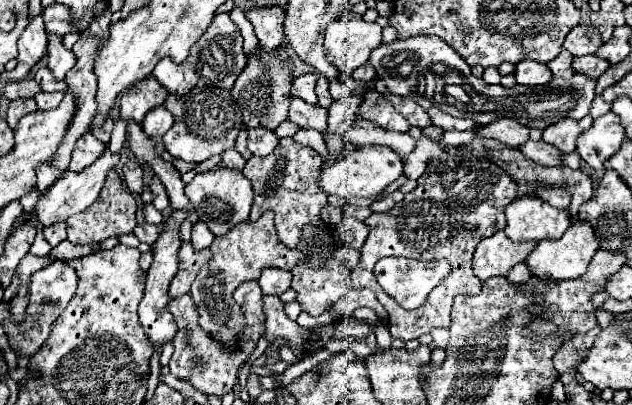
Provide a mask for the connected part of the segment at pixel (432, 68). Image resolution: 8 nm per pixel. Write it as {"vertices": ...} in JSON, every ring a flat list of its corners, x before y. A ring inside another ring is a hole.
{"vertices":[[410,37,382,45,372,51,370,65,376,69,376,79,382,79,392,95,408,97,424,109,438,107,452,117,470,117,478,125,488,125,502,117,516,119,530,129,546,129,548,125,566,117,580,121,590,113,596,97,596,81,580,73,570,79,554,77,544,87,516,85,512,89,504,89,502,85,488,85,484,79,476,79,470,71,470,65,440,37],[400,71,410,71,410,75,400,77]]}

